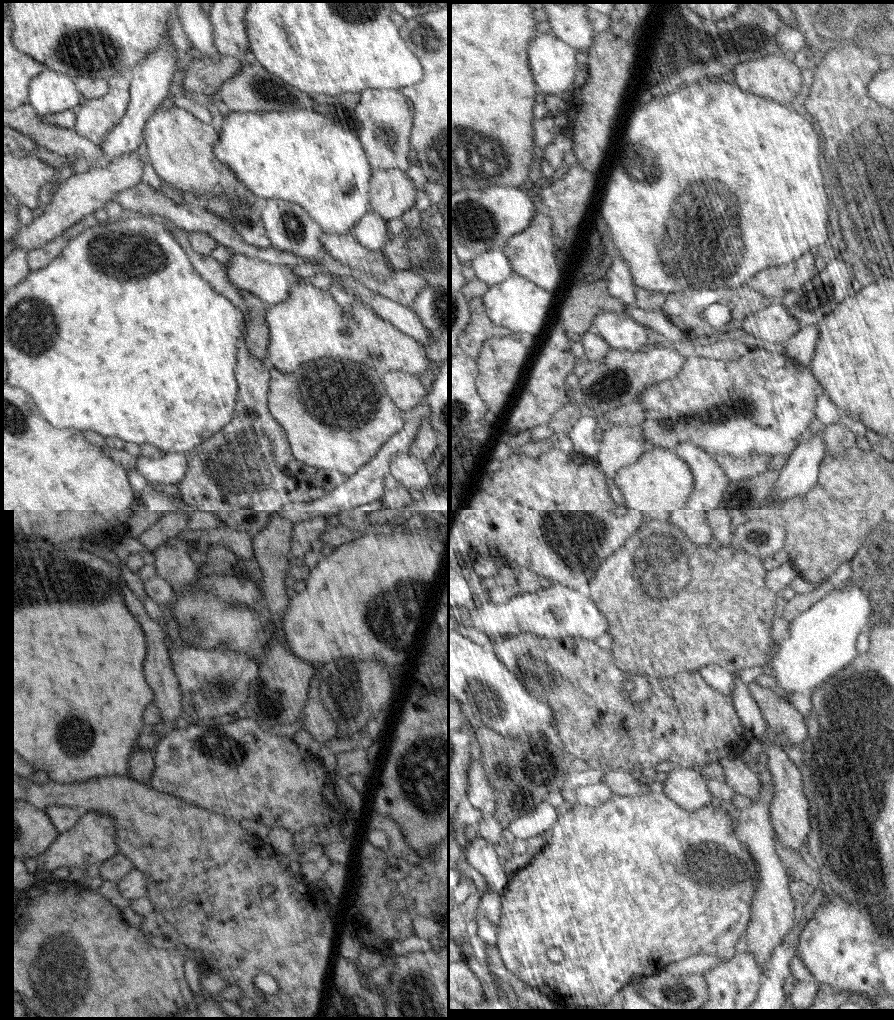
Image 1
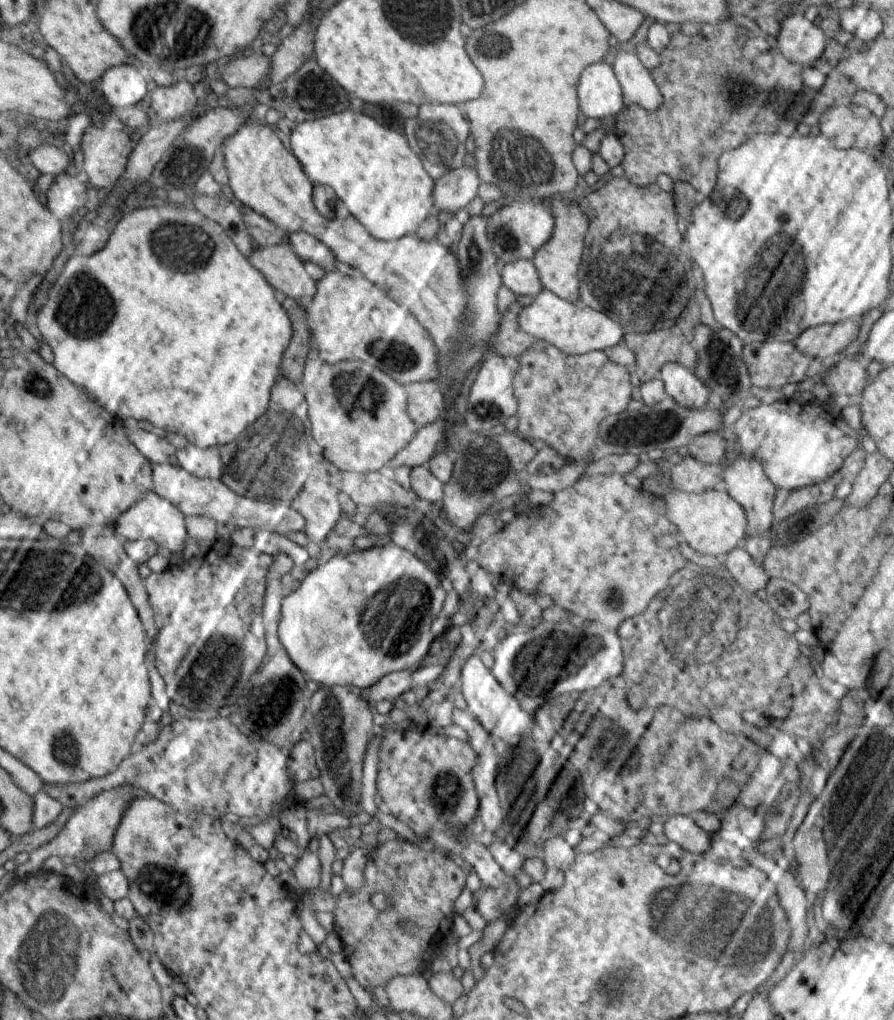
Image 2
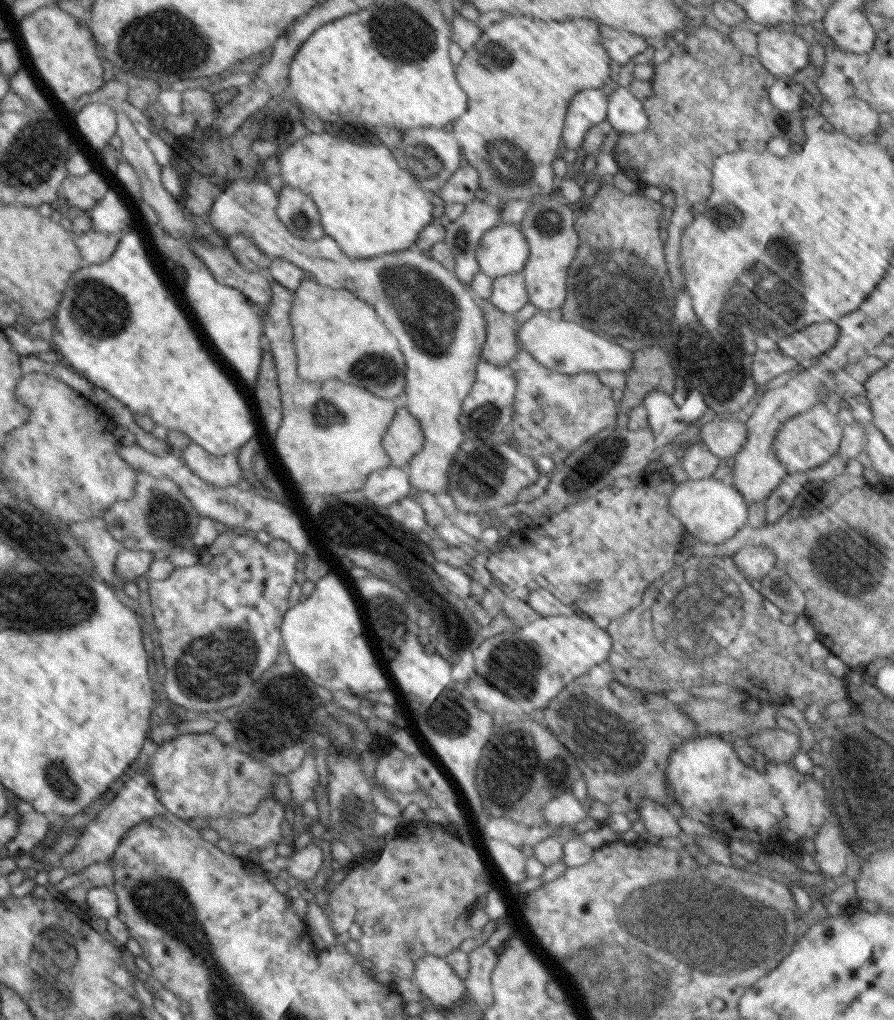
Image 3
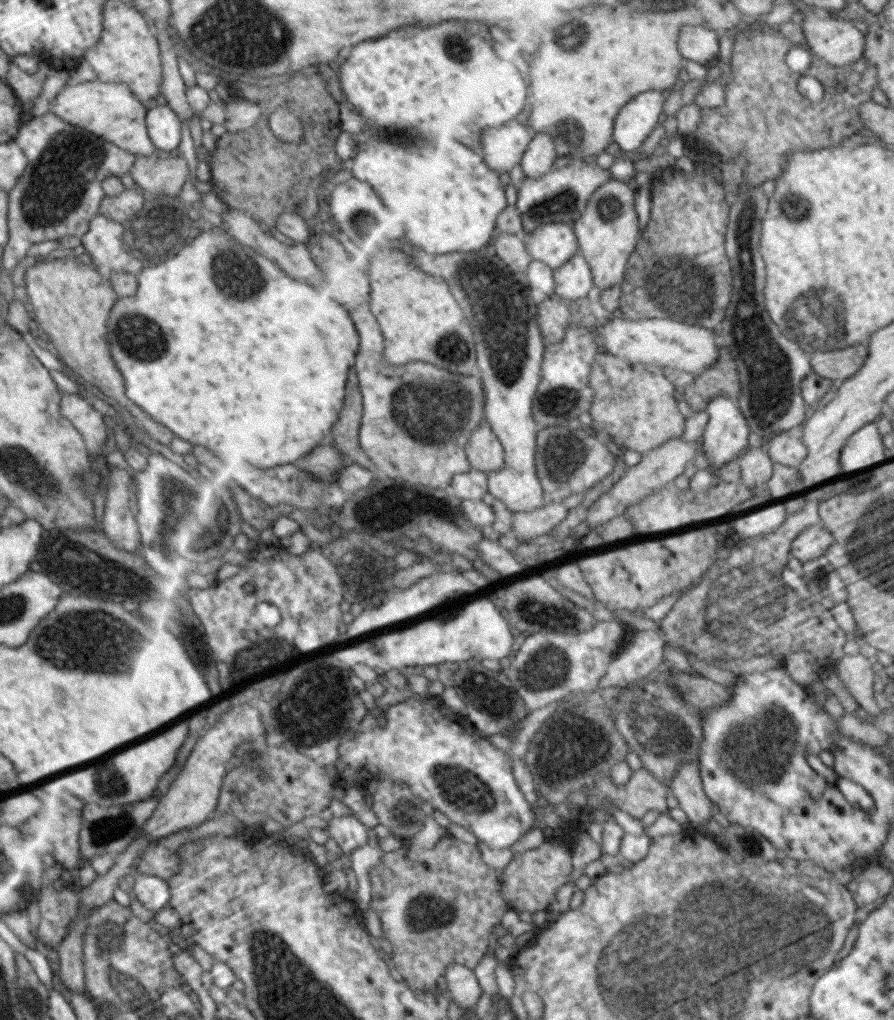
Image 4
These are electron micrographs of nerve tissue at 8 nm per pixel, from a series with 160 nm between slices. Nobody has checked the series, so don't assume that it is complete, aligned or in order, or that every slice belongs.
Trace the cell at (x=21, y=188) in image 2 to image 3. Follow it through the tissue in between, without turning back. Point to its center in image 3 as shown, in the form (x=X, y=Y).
(x=31, y=259)

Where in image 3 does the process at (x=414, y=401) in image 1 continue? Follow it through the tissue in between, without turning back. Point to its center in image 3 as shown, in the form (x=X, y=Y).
(x=405, y=440)

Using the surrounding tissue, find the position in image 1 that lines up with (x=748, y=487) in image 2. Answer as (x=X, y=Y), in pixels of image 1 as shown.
(x=699, y=445)

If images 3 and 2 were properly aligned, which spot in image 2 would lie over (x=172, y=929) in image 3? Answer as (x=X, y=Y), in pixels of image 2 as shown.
(x=173, y=921)

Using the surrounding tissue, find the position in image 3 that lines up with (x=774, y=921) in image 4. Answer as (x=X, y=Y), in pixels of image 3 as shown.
(x=714, y=927)

